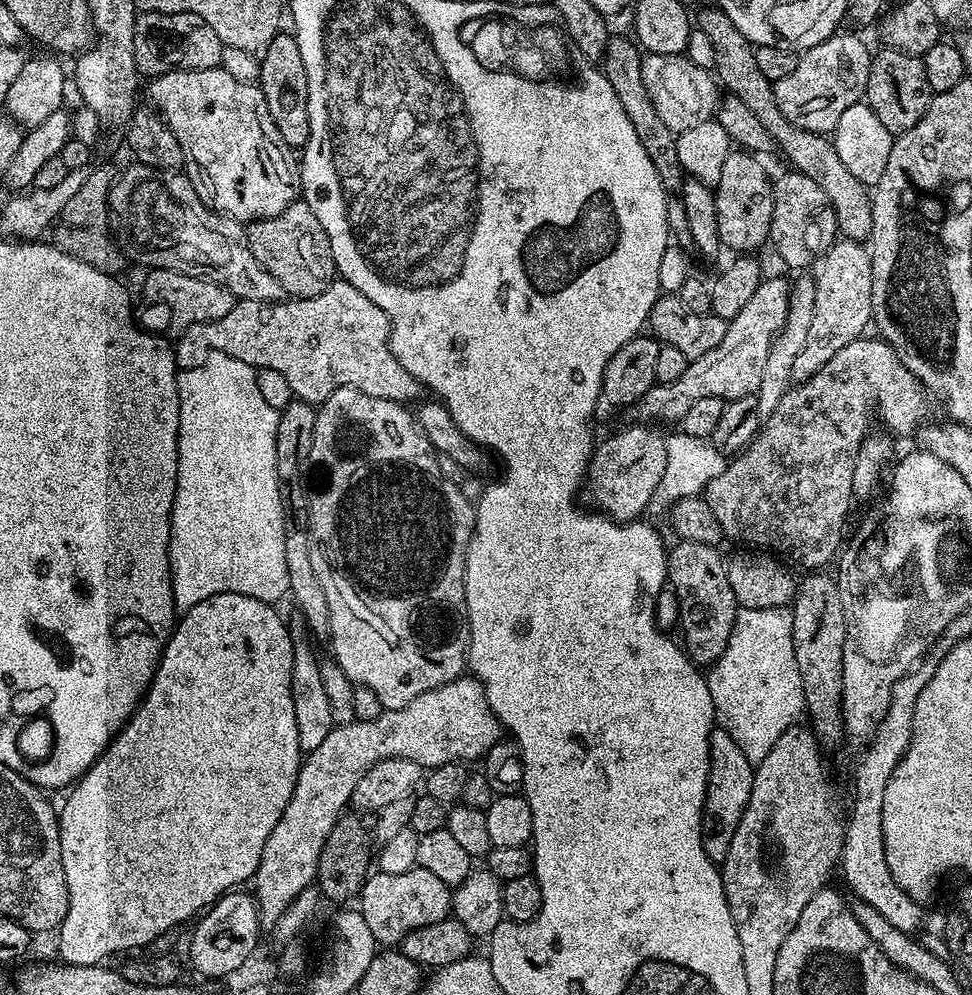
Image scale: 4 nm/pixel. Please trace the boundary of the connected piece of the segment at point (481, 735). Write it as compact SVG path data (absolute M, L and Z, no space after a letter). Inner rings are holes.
M468 674L461 675L459 680L446 682L434 690L426 690L426 694L418 694L418 698L414 698L414 702L410 702L405 708L386 710L378 718L356 719L353 724L335 725L319 744L318 750L303 757L294 794L290 796L286 810L282 810L278 826L274 826L270 838L266 838L266 846L262 846L262 858L254 877L254 895L256 904L260 907L261 925L276 925L278 918L286 914L290 902L294 902L294 898L302 894L302 890L313 887L322 846L326 846L330 830L334 830L337 818L345 815L346 809L351 805L358 782L362 782L362 778L371 768L378 766L378 762L401 756L419 764L421 769L431 770L443 764L479 761L500 739L502 725L486 702L484 685Z

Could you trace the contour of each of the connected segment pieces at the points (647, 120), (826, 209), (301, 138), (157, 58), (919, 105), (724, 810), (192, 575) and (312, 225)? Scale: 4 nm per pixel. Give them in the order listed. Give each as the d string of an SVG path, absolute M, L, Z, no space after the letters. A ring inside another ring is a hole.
M616 34L609 35L602 71L610 86L614 86L614 94L618 94L618 102L622 102L626 110L626 118L630 118L634 130L638 130L638 138L642 146L646 146L646 154L650 154L650 162L654 162L654 170L658 170L665 185L675 185L682 176L676 153L677 133L672 132L670 126L666 126L666 122L662 122L658 110L654 110L654 102L650 102L650 94L646 94L646 82L642 82L642 52L637 41L632 38L627 40L626 37Z
M787 170L780 177L775 177L772 185L772 221L770 222L770 244L776 247L776 252L780 255L780 260L788 268L800 268L796 270L804 270L807 266L815 265L818 257L825 252L831 244L836 243L838 239L838 229L836 227L836 215L830 206L830 202L826 198L826 194L822 190L822 186L817 184L810 178L806 178L806 174L795 170Z
M287 31L277 32L276 37L262 50L258 83L266 98L266 107L270 109L270 118L274 118L274 126L278 126L278 134L282 134L289 149L302 150L310 138L306 66L302 66L302 50L298 50L295 35Z
M140 12L134 22L134 62L137 73L155 78L167 72L182 70L206 70L220 67L224 43L198 18L198 14L179 12Z
M887 46L881 47L881 49L881 52L877 51L873 55L870 62L870 78L866 82L864 95L868 107L874 110L874 114L878 114L878 122L882 122L882 126L886 126L886 130L899 134L910 130L910 126L917 124L922 118L922 114L926 114L934 93L930 90L930 82L926 82L926 66L921 57L911 56L902 50L894 50Z
M713 727L710 734L708 793L704 799L704 849L714 861L723 862L730 850L730 842L734 842L738 822L742 822L742 814L750 802L753 771L753 764L746 758L746 754L742 754L738 742L730 738L726 729Z
M210 352L202 366L185 368L177 375L178 386L178 478L176 479L176 497L172 503L172 533L168 543L168 561L172 575L172 601L177 613L183 614L198 606L198 602L206 602L214 594L246 594L250 598L258 598L262 602L275 605L276 600L289 595L288 583L290 574L286 574L286 500L279 492L278 466L276 465L276 435L280 413L274 406L266 403L262 393L258 391L256 381L257 369L252 368L242 358L234 358L230 354Z
M302 198L286 206L282 214L251 221L246 231L250 254L254 254L260 265L274 274L278 282L282 282L289 297L313 300L329 288L337 275L336 263L330 250L330 238L326 230L322 230L322 222L318 222L314 210L310 210Z

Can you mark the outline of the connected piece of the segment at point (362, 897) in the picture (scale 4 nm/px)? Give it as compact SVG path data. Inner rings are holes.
M418 866L406 870L406 874L386 874L376 870L365 880L358 897L358 911L362 918L366 918L366 926L370 926L370 934L374 934L377 945L396 946L414 930L422 926L430 926L434 922L442 922L449 919L452 911L453 889L442 878L430 874L430 870L422 870Z

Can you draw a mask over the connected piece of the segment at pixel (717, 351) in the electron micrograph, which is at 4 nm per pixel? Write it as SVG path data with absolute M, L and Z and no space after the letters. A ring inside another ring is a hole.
M780 276L761 279L750 302L746 302L740 313L734 314L734 318L728 321L726 338L722 338L714 350L702 354L702 358L690 360L682 378L656 384L646 390L644 397L634 406L634 412L640 415L637 417L644 422L675 425L686 418L690 406L695 406L702 398L722 398L727 402L755 396L762 382L762 370L766 367L766 354L770 354L772 339L780 333L786 322L791 293L789 281L784 281Z

